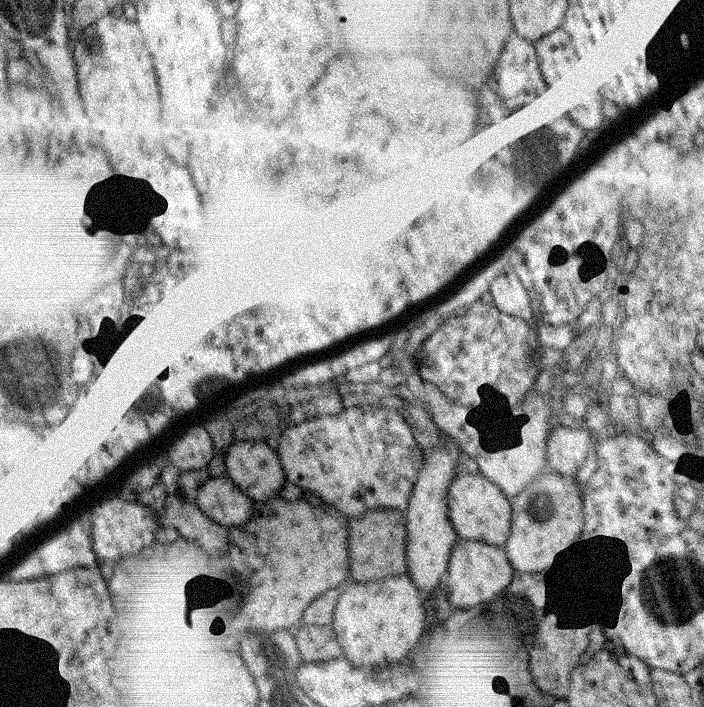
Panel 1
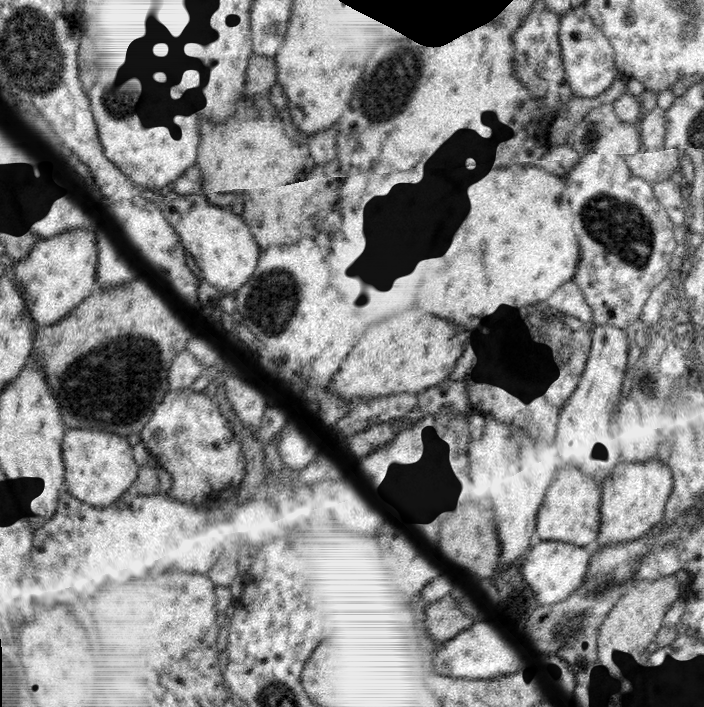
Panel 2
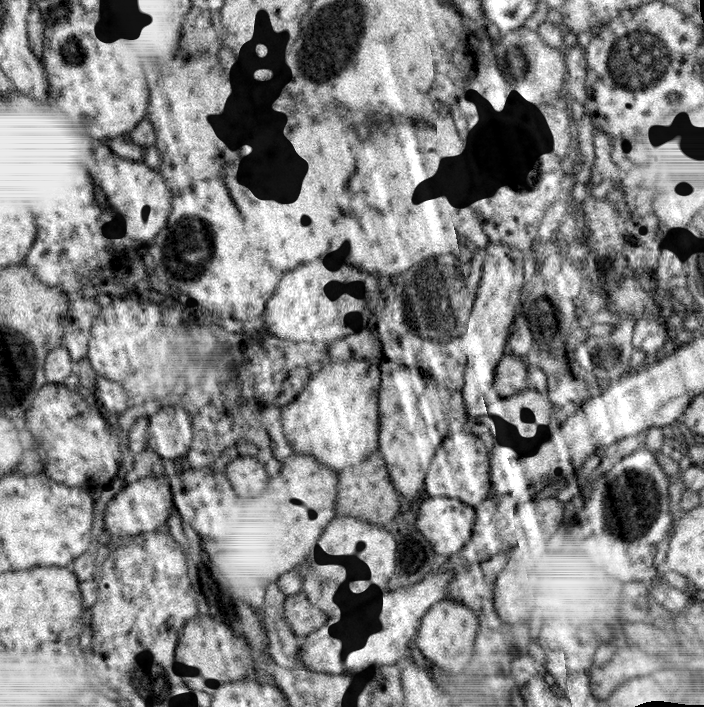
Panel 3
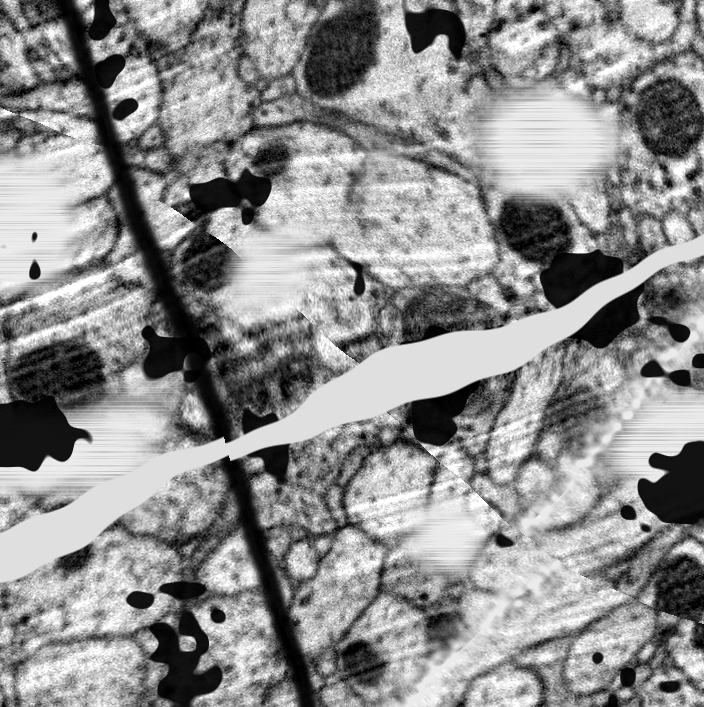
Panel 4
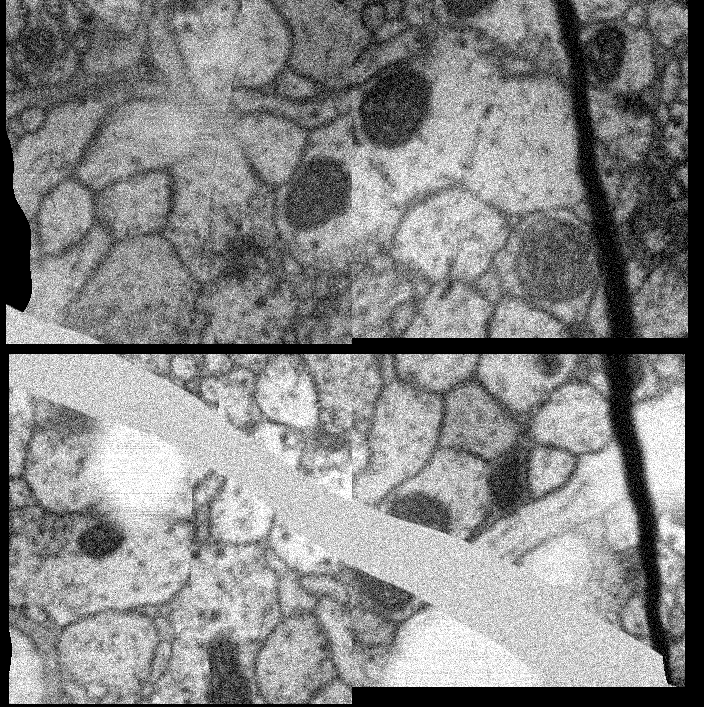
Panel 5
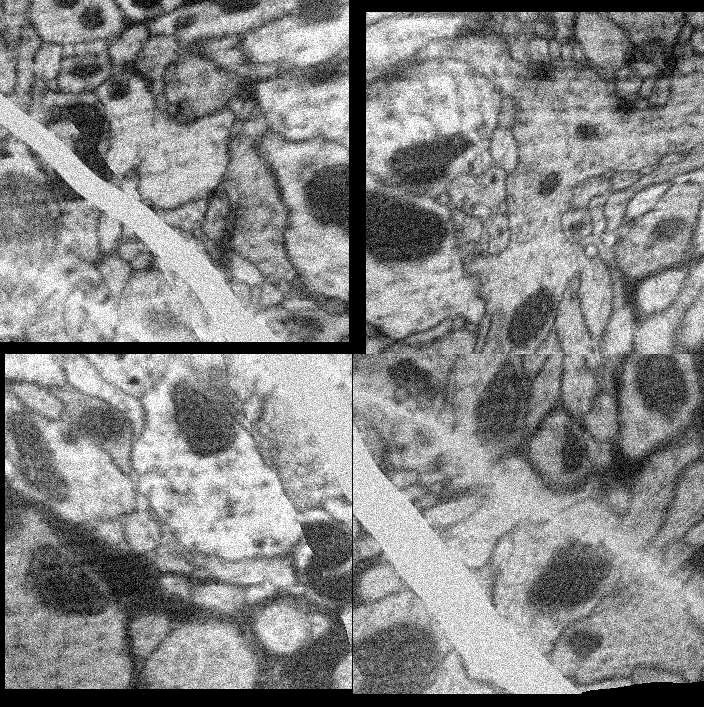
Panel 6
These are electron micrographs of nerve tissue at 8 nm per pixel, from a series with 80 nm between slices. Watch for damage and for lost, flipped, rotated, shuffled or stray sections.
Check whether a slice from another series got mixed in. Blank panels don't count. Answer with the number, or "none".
6

